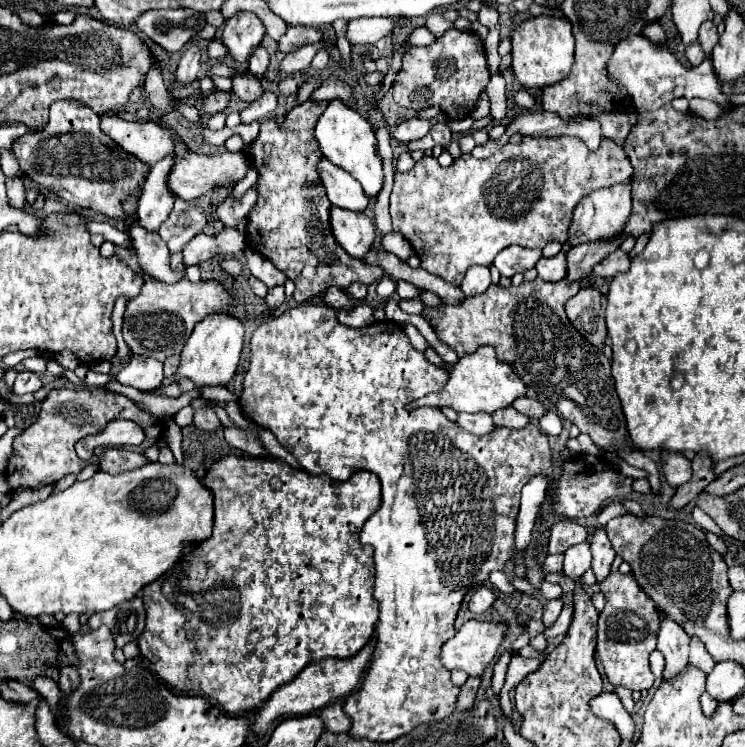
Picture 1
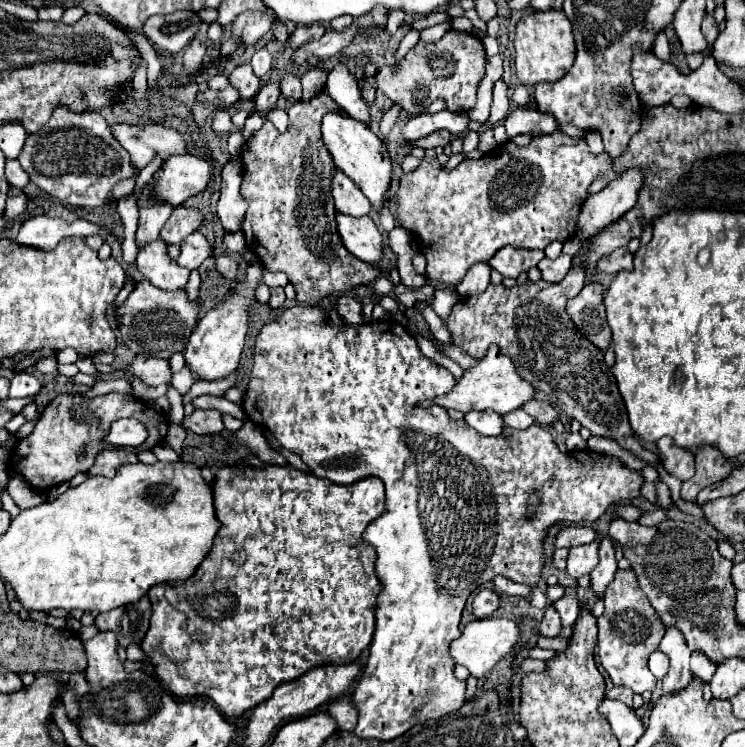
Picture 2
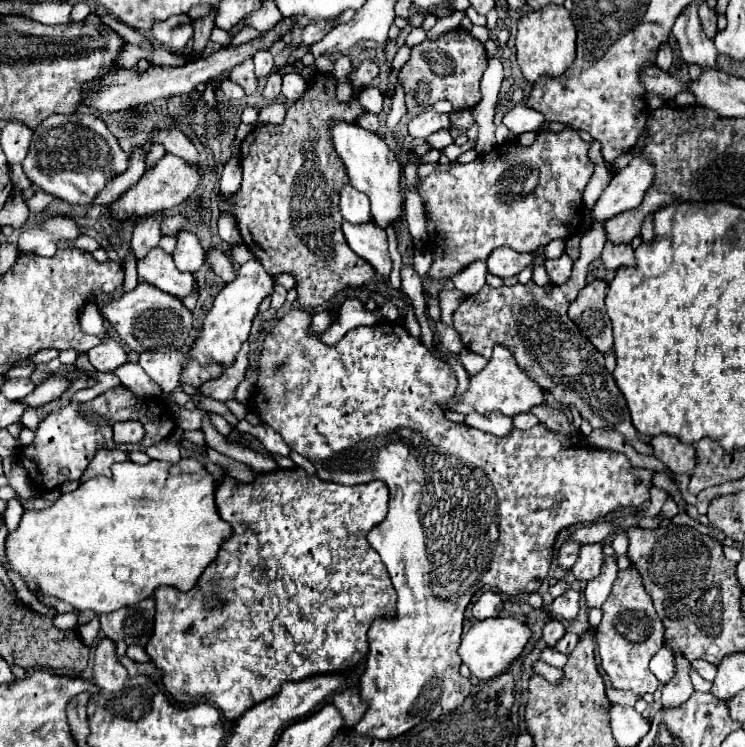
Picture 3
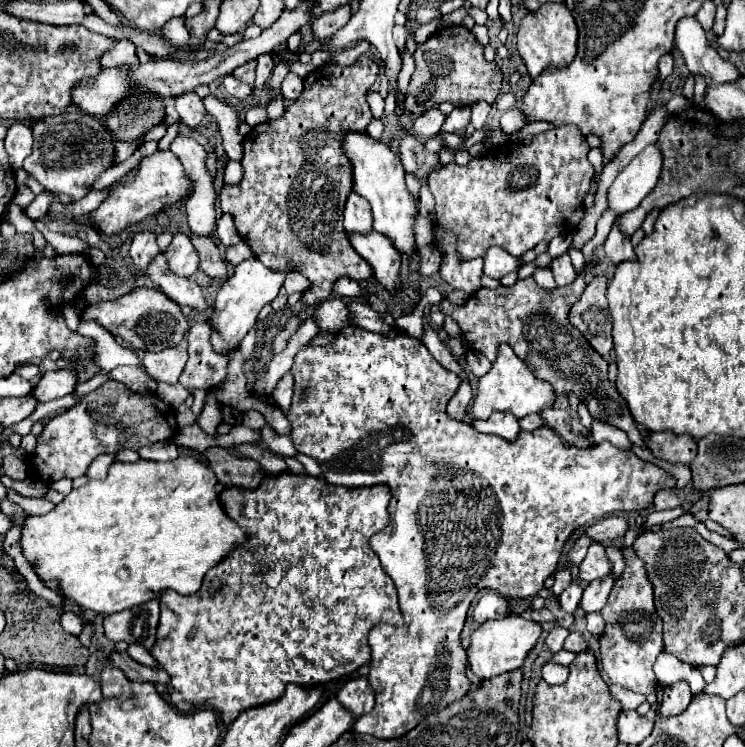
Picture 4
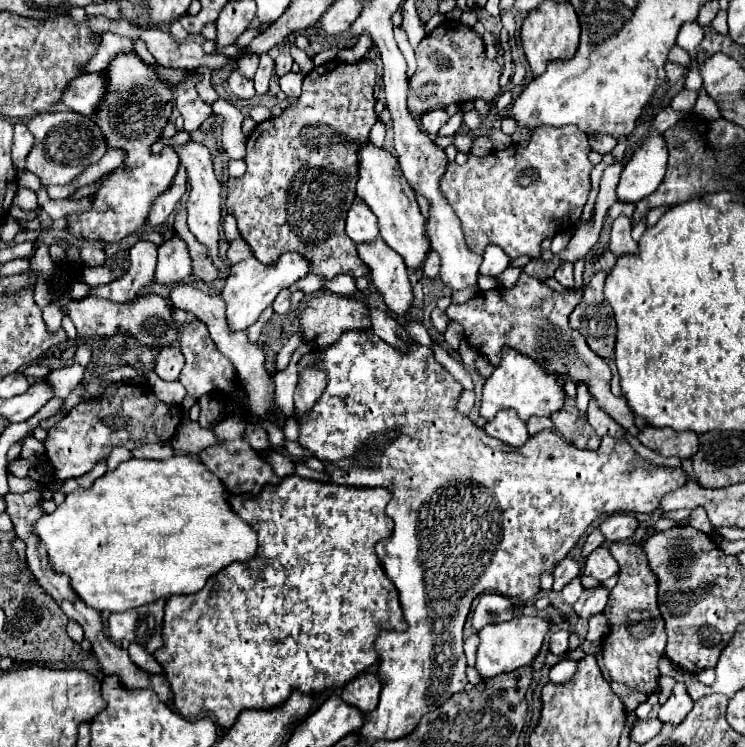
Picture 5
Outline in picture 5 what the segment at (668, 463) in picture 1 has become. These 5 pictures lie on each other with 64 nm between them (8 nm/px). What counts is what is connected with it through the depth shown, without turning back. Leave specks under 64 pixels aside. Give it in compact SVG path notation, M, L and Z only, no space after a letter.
M650 428L640 430L638 440L660 456L678 456L682 460L692 458L698 450L698 434L696 432L676 432L672 428Z

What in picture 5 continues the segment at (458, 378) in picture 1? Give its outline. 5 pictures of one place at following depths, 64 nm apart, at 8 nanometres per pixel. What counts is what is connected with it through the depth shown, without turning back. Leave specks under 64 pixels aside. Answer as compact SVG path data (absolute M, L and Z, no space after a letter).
M504 346L502 348L502 362L494 368L492 376L488 376L484 382L480 416L484 420L492 420L498 410L512 408L512 410L516 410L516 414L522 420L528 420L530 416L550 416L552 412L562 408L562 402L564 402L564 390L552 374L548 374L532 358L526 358L520 352Z

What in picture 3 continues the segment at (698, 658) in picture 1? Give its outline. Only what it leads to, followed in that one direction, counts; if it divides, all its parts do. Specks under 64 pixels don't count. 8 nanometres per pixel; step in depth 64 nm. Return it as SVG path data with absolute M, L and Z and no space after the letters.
M694 660L694 662L692 662L692 668L694 668L704 680L714 680L714 676L716 676L716 666L710 664L710 662L706 662L706 660Z

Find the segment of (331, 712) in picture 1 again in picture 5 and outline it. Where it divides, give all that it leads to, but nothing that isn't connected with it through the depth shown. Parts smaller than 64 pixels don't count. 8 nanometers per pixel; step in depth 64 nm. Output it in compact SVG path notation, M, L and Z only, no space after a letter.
M364 672L360 676L356 676L354 680L350 680L342 692L340 692L340 698L358 708L362 714L366 712L372 712L378 704L378 694L380 694L380 682L376 678L374 672Z

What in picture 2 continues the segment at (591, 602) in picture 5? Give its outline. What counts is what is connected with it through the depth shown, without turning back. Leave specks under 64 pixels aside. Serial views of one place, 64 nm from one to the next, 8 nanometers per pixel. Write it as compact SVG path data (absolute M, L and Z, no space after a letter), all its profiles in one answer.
M602 536L600 538L600 546L598 546L598 556L600 556L600 562L598 566L592 570L590 578L592 578L592 590L596 592L596 596L602 598L608 582L614 578L618 566L616 566L616 560L614 560L614 544L610 540L610 536Z

